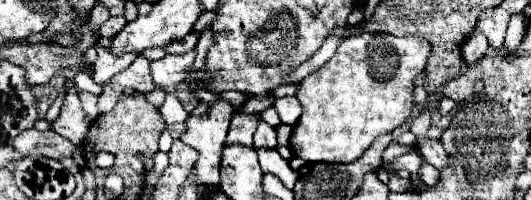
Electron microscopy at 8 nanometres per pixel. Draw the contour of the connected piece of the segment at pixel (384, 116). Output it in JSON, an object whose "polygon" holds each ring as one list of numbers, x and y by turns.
{"polygon":[[358,34,346,38,336,54,326,62,318,72,306,76,296,92,296,98,302,104,302,116,298,118,292,136,290,148,292,154,304,162,340,162,348,164,358,160,372,142,402,126,412,116,412,92,414,80,424,72,426,60,430,56,430,42,424,38,396,38,388,34]]}

